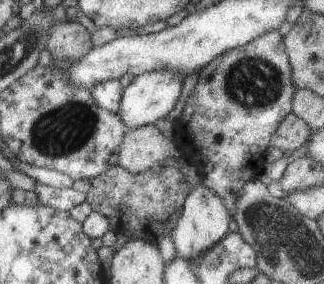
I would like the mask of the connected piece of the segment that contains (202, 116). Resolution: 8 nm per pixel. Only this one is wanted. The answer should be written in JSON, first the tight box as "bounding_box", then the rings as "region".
{"bounding_box":[172,30,295,218],"region":[[[277,30],[267,31],[246,45],[221,53],[199,71],[197,83],[187,96],[179,118],[174,122],[172,142],[181,154],[181,161],[195,168],[201,183],[219,197],[230,218],[233,217],[235,197],[238,197],[241,187],[249,180],[257,180],[263,173],[271,135],[283,117],[291,112],[295,91],[283,38]]]}

